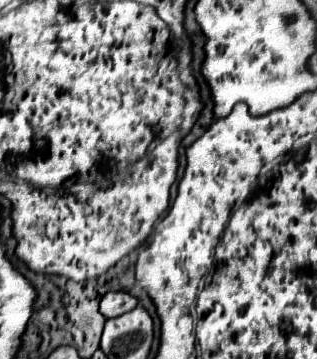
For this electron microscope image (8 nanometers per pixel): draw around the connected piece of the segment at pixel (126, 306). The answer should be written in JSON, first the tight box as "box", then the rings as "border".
{"box":[101,292,139,318],"border":[[[107,292],[101,300],[101,314],[105,318],[117,318],[123,316],[125,312],[131,312],[135,306],[139,304],[139,300],[135,296],[131,296],[129,292]]]}

